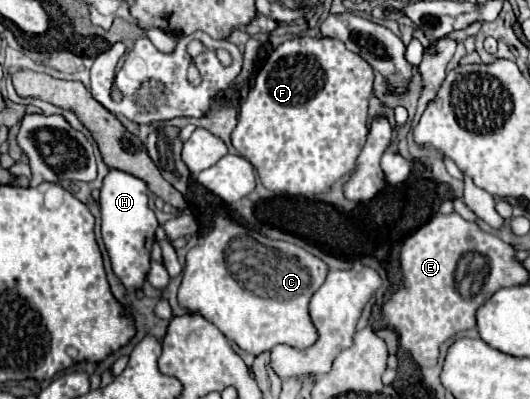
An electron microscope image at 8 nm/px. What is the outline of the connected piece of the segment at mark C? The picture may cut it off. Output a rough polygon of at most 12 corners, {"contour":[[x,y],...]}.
{"contour":[[230,223],[188,251],[178,303],[252,355],[318,339],[326,263]]}

